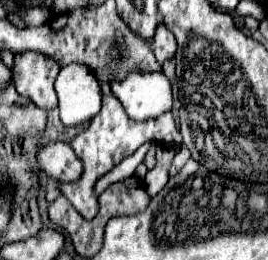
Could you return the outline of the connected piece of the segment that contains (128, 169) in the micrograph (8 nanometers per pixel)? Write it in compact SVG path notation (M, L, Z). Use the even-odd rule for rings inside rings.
M153 141L144 143L133 155L126 157L113 170L102 176L94 188L96 196L99 196L109 185L133 176L136 168L143 162L147 151L155 145Z

